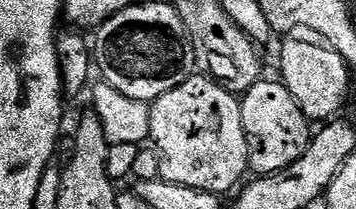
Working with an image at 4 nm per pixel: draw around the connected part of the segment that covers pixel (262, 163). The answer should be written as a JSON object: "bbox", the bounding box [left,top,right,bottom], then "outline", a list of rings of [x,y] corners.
{"bbox":[240,82,310,176],"outline":[[[256,82],[240,99],[242,125],[246,129],[248,142],[248,162],[257,176],[273,175],[276,171],[284,171],[294,165],[310,142],[309,119],[302,113],[298,101],[290,97],[283,82],[275,82]]]}

